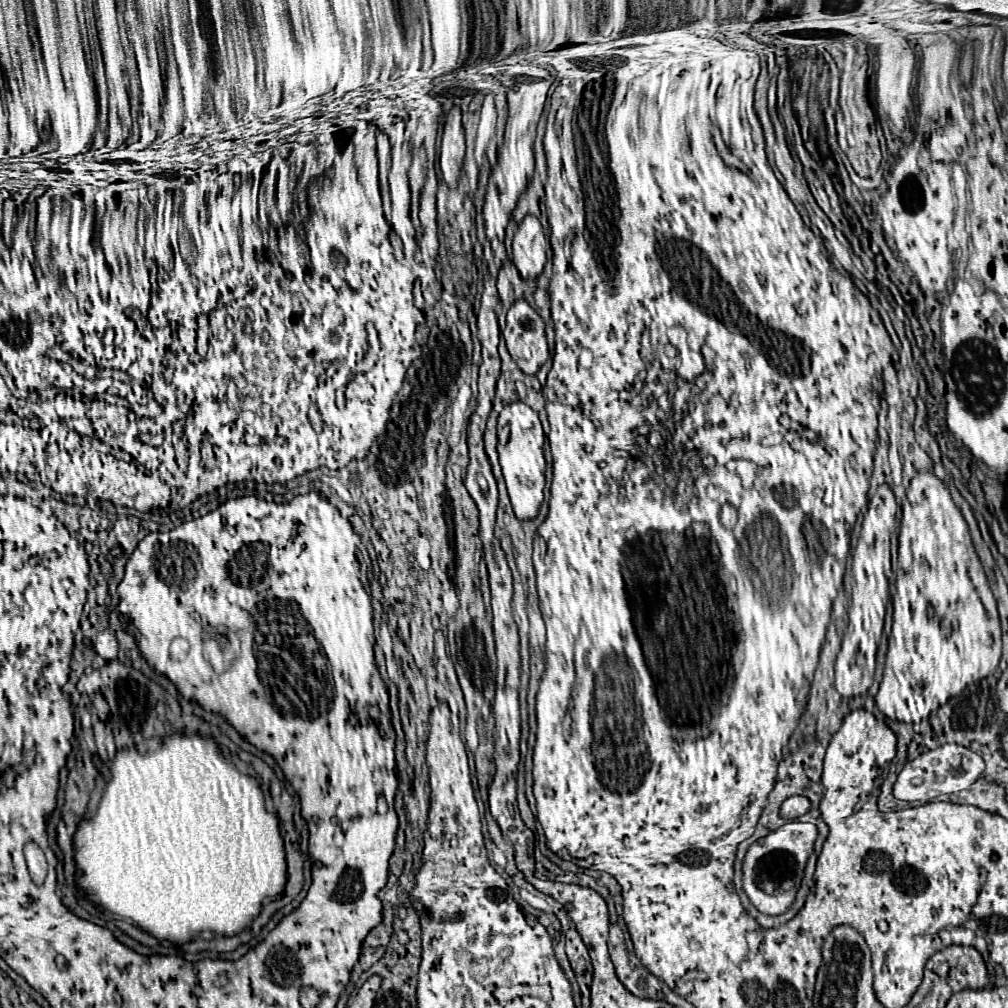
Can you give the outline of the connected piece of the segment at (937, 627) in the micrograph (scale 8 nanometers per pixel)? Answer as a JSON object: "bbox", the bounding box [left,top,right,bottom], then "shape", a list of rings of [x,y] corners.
{"bbox":[876,472,1002,723],"shape":[[[918,472],[910,486],[908,486],[908,502],[902,504],[902,524],[900,524],[900,536],[898,536],[898,578],[896,578],[896,594],[892,598],[894,602],[894,624],[892,624],[891,635],[888,638],[888,650],[886,654],[883,679],[880,682],[878,694],[876,694],[876,706],[878,710],[892,721],[905,723],[918,723],[920,716],[926,716],[930,710],[938,708],[940,704],[948,702],[952,696],[960,694],[968,684],[978,682],[998,668],[1000,654],[1002,654],[1002,634],[1000,634],[1000,620],[996,612],[996,600],[992,596],[992,590],[988,586],[984,568],[978,560],[978,554],[972,546],[970,532],[966,528],[966,520],[962,520],[962,512],[958,512],[958,506],[952,502],[952,496],[948,488],[938,480],[932,472]]]}

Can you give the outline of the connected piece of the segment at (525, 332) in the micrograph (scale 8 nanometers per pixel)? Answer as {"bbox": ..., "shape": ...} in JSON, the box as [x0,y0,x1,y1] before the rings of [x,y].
{"bbox":[502,298,548,374],"shape":[[[520,298],[510,306],[502,334],[512,360],[524,374],[536,374],[548,360],[544,322],[526,300]]]}

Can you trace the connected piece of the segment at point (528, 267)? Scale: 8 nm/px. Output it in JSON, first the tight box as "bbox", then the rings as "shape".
{"bbox":[512,216,546,280],"shape":[[[526,216],[514,234],[512,262],[524,280],[536,280],[546,262],[546,238],[536,216]]]}

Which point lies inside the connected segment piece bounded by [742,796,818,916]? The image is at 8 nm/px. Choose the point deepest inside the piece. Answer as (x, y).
(774, 867)

